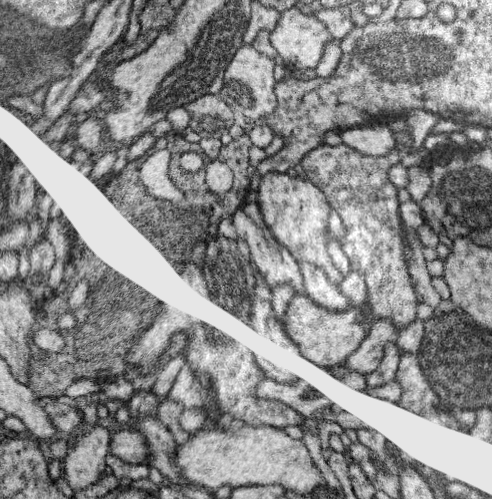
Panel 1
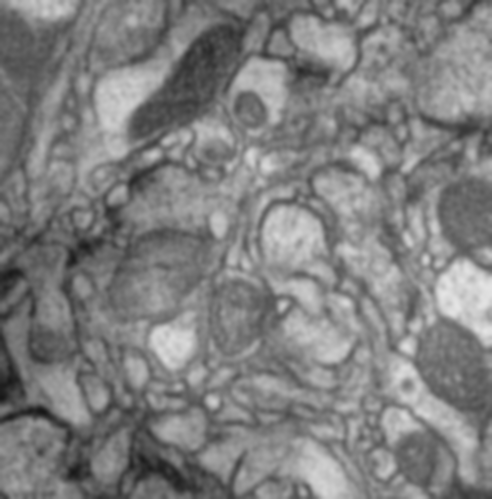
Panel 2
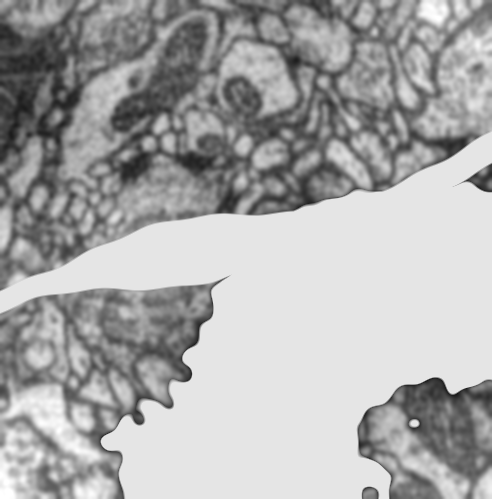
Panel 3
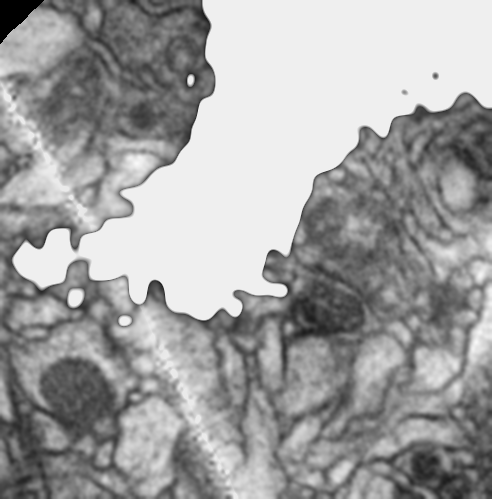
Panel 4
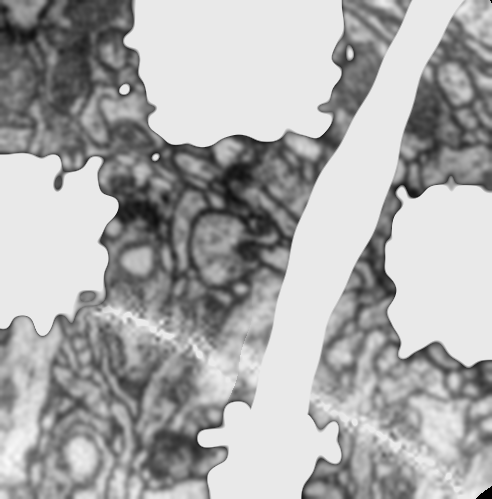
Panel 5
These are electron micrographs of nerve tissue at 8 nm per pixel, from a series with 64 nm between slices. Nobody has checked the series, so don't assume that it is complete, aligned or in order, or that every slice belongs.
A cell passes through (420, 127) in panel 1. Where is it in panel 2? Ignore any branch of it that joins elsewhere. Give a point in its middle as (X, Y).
(419, 128)

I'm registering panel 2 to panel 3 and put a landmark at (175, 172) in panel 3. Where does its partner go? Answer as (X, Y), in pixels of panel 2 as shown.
(184, 182)

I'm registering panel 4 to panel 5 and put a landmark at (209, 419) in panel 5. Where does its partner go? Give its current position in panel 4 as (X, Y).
(410, 335)

